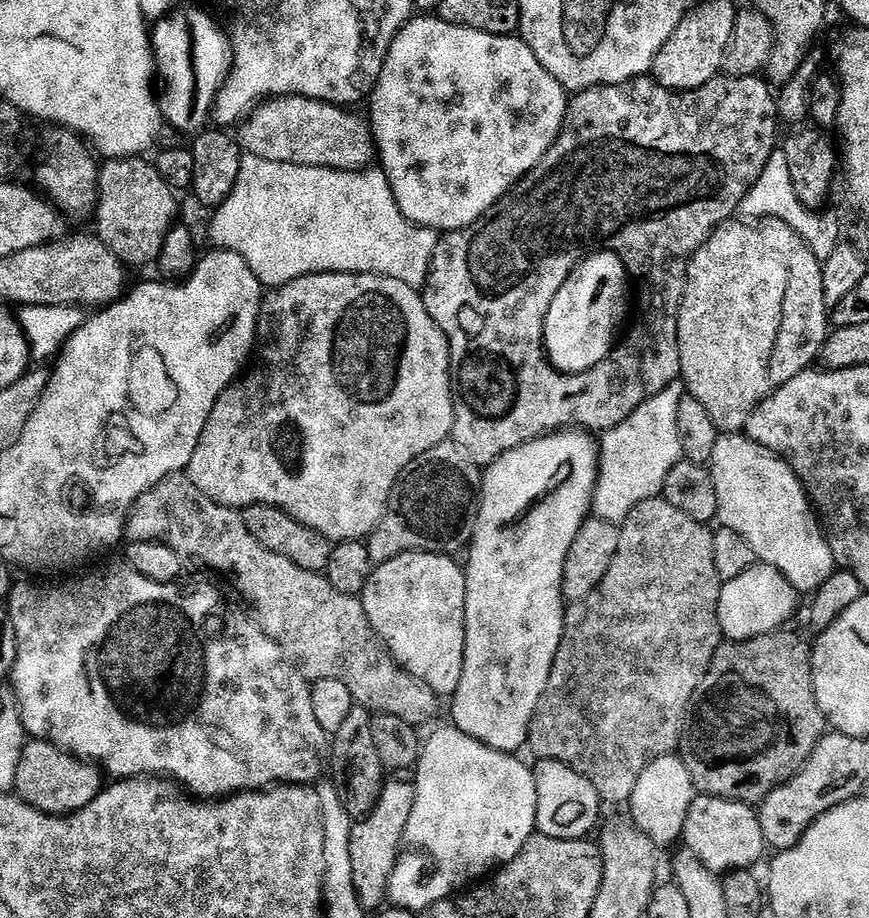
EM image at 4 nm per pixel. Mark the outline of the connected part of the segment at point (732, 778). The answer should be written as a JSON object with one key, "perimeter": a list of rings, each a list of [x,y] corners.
{"perimeter":[[[789,630],[772,632],[769,636],[759,636],[758,639],[748,640],[745,642],[724,642],[721,643],[720,649],[714,654],[712,659],[711,671],[720,672],[720,677],[709,683],[708,697],[691,709],[690,719],[682,733],[682,739],[678,745],[678,755],[683,760],[686,770],[690,770],[693,789],[697,793],[706,796],[717,796],[723,800],[736,800],[740,804],[749,806],[759,806],[776,791],[777,788],[784,787],[788,781],[792,780],[804,768],[804,765],[812,759],[816,752],[817,746],[820,745],[820,739],[826,735],[826,721],[824,715],[820,712],[820,707],[816,701],[816,695],[812,689],[812,650],[813,645],[808,644],[800,636],[795,636]]]}

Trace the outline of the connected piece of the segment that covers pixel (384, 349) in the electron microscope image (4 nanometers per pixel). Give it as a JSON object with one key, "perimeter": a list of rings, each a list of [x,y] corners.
{"perimeter":[[[315,272],[273,288],[261,299],[260,318],[256,322],[254,363],[243,375],[232,381],[218,402],[214,402],[214,410],[210,410],[206,430],[202,430],[198,438],[198,446],[194,450],[194,458],[190,458],[186,475],[194,482],[194,486],[198,486],[198,490],[202,490],[202,494],[206,494],[206,498],[223,508],[276,508],[304,528],[336,544],[345,544],[347,540],[363,541],[380,525],[401,476],[421,458],[435,453],[432,451],[444,439],[447,441],[451,437],[455,420],[450,346],[438,322],[430,318],[423,295],[417,289],[406,286],[406,282],[398,282],[389,276],[375,276],[369,272]]]}

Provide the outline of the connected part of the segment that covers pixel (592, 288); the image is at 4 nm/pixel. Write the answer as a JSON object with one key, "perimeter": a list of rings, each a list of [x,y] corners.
{"perimeter":[[[598,251],[583,260],[568,276],[551,303],[544,327],[544,350],[559,372],[590,372],[594,366],[605,363],[612,349],[617,347],[620,327],[630,310],[630,272],[620,254],[608,251]]]}

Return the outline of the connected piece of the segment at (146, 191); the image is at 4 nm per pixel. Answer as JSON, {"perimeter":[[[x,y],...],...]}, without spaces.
{"perimeter":[[[144,158],[103,161],[98,172],[96,228],[101,242],[126,266],[155,265],[166,238],[178,220],[177,193],[158,174],[155,163]]]}

